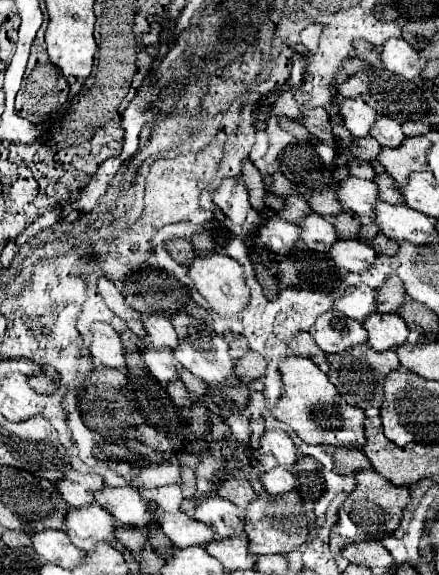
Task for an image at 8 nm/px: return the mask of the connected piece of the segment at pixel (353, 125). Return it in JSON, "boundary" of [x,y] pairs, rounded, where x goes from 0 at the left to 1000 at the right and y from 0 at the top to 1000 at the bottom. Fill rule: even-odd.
{"boundary":[[[774,172],[774,190],[784,203],[788,224],[806,238],[838,238],[852,210],[861,207],[861,197],[834,183],[825,172]]]}

